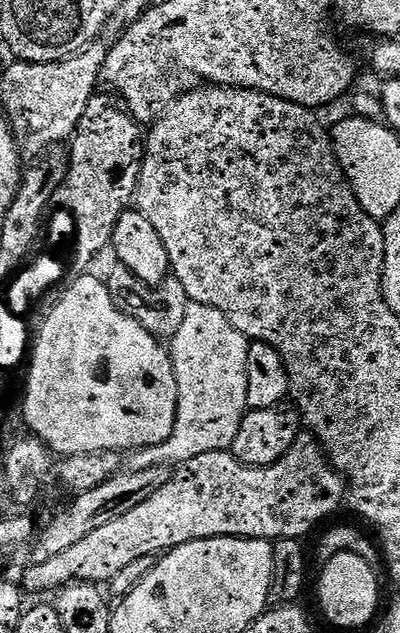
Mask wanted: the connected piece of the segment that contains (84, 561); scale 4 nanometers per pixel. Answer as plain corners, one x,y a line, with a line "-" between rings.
311,434
297,435
290,450
276,464
265,468
248,468
231,451
207,452
197,456
188,456
185,464
177,472
168,477
166,486
158,490
158,494
150,494
142,506
134,506
122,518
114,518
114,522
106,522
106,526
98,526
94,534
86,534
82,542
70,546
63,554
50,558
47,562
34,564
23,569
24,584
22,588
28,592
55,593
66,584
87,582
97,586
107,585
120,570
146,555
171,552
173,548
186,542
218,538
219,536
241,536
247,540
300,540
315,524
323,522
339,510
340,504
346,500
346,481
331,464
320,441

